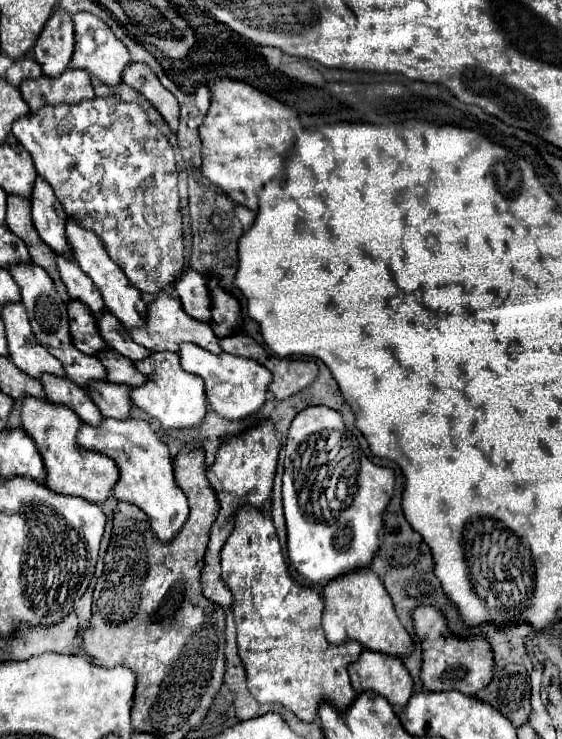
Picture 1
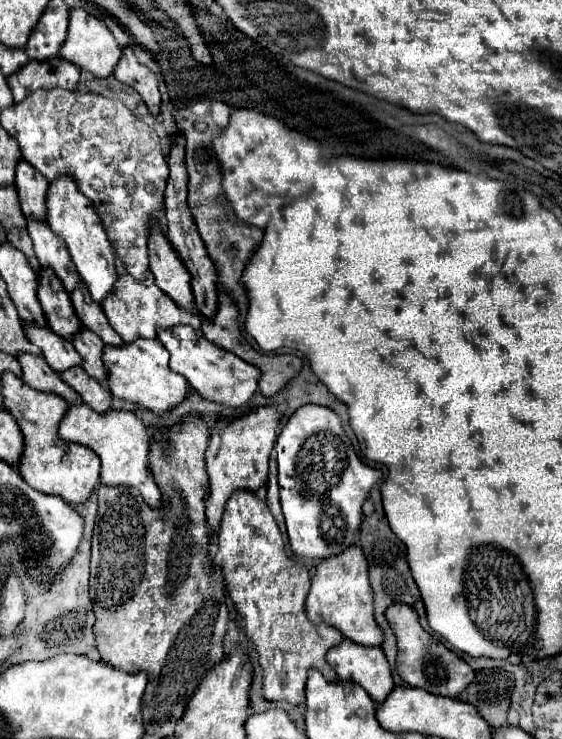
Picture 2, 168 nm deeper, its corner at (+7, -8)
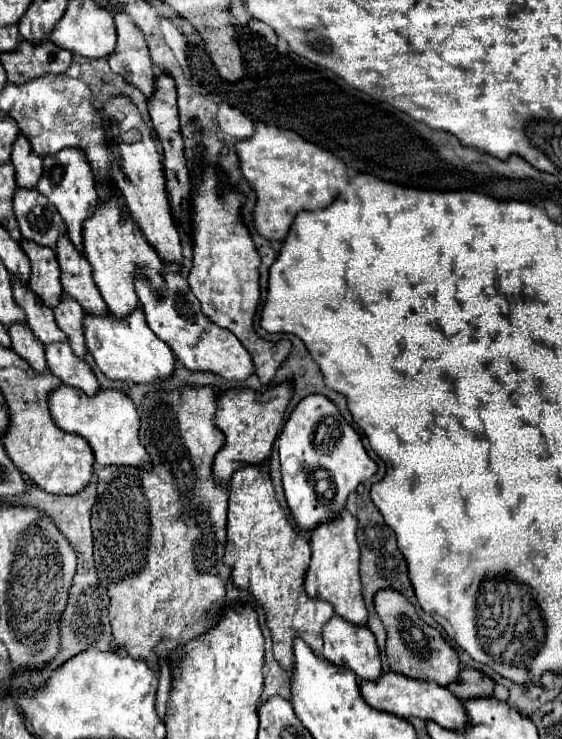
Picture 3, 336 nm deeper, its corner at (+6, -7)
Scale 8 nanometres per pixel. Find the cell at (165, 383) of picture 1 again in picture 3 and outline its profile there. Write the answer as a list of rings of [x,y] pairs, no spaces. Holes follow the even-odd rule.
[[[136,309],[132,315],[128,315],[122,321],[114,319],[112,315],[106,315],[106,317],[86,315],[84,335],[86,335],[88,351],[92,353],[98,369],[108,379],[126,381],[134,385],[154,385],[154,383],[164,383],[172,379],[174,363],[176,363],[174,353],[146,325],[146,317],[142,317],[140,309]]]

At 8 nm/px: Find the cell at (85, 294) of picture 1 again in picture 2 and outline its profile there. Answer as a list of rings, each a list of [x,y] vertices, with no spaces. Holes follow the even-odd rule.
[[[27,218],[27,232],[33,240],[39,264],[43,268],[51,268],[57,274],[57,278],[63,282],[65,290],[71,292],[79,282],[79,274],[73,262],[69,262],[69,250],[65,250],[63,238],[57,238],[57,234],[49,230],[49,224],[45,220]]]

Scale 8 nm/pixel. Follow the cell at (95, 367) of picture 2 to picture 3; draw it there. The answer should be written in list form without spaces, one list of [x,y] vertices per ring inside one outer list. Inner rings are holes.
[[[64,295],[62,303],[54,307],[54,317],[58,327],[68,335],[70,347],[76,353],[76,357],[84,359],[86,357],[86,337],[84,337],[84,311],[82,307]]]

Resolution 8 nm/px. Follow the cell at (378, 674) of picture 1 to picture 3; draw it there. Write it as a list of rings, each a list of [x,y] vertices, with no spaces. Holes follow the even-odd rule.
[[[338,615],[324,625],[324,659],[352,669],[362,681],[378,681],[382,675],[380,651],[372,631],[350,625]]]

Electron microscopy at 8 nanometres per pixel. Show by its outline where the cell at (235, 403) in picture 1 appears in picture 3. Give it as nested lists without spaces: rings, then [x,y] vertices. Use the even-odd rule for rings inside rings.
[[[172,265],[164,267],[162,273],[166,279],[166,289],[162,293],[152,291],[144,277],[136,279],[136,293],[150,329],[174,351],[176,359],[194,373],[212,373],[234,383],[250,377],[254,373],[252,357],[228,329],[216,327],[202,315],[200,301],[190,293],[188,281],[182,277],[180,269]]]

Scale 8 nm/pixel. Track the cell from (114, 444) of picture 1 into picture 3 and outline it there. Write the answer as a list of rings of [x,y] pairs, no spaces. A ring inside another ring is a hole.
[[[60,385],[50,395],[50,413],[52,413],[54,423],[62,431],[76,433],[90,443],[90,447],[96,455],[96,463],[100,467],[122,465],[122,467],[138,467],[138,469],[146,469],[146,471],[152,469],[150,457],[138,441],[140,415],[128,395],[124,395],[120,391],[100,389],[98,395],[88,397],[80,389]]]

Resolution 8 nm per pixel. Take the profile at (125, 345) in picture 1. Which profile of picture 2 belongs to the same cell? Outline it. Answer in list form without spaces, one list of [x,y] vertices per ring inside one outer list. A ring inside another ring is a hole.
[[[79,282],[77,290],[73,290],[73,294],[69,294],[69,296],[71,296],[71,302],[73,302],[75,314],[79,316],[81,324],[85,328],[93,330],[105,344],[111,344],[111,346],[123,344],[121,336],[109,326],[109,320],[105,318],[101,304],[93,302],[93,298],[89,298],[89,290],[85,290],[83,282]]]

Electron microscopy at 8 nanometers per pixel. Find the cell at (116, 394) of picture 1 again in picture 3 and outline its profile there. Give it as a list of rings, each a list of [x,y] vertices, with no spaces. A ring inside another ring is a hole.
[[[48,345],[46,361],[52,375],[60,377],[64,385],[76,387],[86,395],[96,395],[100,391],[94,371],[78,357],[74,357],[70,345]]]

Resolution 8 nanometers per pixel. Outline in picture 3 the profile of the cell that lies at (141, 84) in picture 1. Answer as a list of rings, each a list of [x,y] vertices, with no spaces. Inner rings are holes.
[[[124,13],[116,15],[114,21],[118,31],[118,43],[114,53],[108,59],[110,69],[122,75],[128,83],[136,85],[150,99],[154,93],[156,75],[154,75],[154,67],[152,67],[152,59],[144,35]]]

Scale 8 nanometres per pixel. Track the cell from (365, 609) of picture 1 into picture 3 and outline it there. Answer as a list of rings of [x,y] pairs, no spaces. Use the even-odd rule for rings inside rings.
[[[348,511],[338,517],[338,521],[330,525],[320,525],[314,529],[310,547],[312,547],[312,561],[306,573],[306,593],[308,597],[318,597],[322,601],[328,601],[334,611],[350,621],[352,625],[366,625],[368,623],[368,611],[362,599],[362,581],[360,581],[360,547],[356,541],[356,517],[352,517]]]

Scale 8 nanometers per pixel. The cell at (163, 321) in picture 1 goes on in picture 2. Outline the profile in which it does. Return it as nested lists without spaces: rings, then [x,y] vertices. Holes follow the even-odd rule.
[[[119,270],[117,274],[117,294],[109,294],[105,302],[101,302],[113,330],[123,338],[123,342],[135,342],[137,338],[157,338],[155,328],[171,328],[175,324],[191,324],[197,334],[201,334],[201,318],[195,312],[181,310],[159,286],[155,284],[153,274],[145,274],[143,280],[133,280],[127,270]]]

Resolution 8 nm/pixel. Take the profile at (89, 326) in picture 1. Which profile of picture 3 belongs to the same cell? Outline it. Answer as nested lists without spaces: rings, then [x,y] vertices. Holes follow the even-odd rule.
[[[22,241],[22,249],[26,251],[32,275],[28,287],[42,299],[44,305],[56,307],[62,301],[62,285],[60,285],[60,267],[52,249],[42,245],[34,245],[32,241]]]

